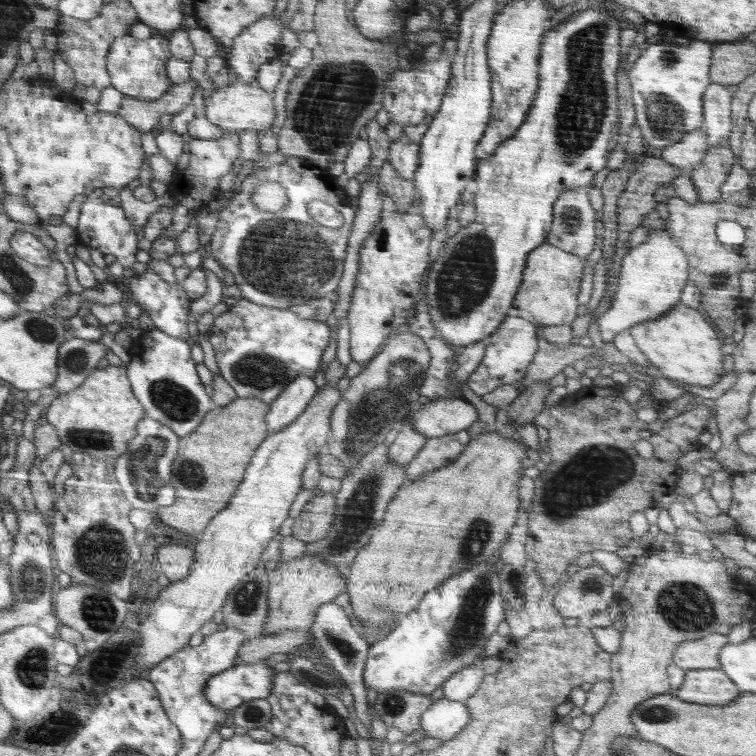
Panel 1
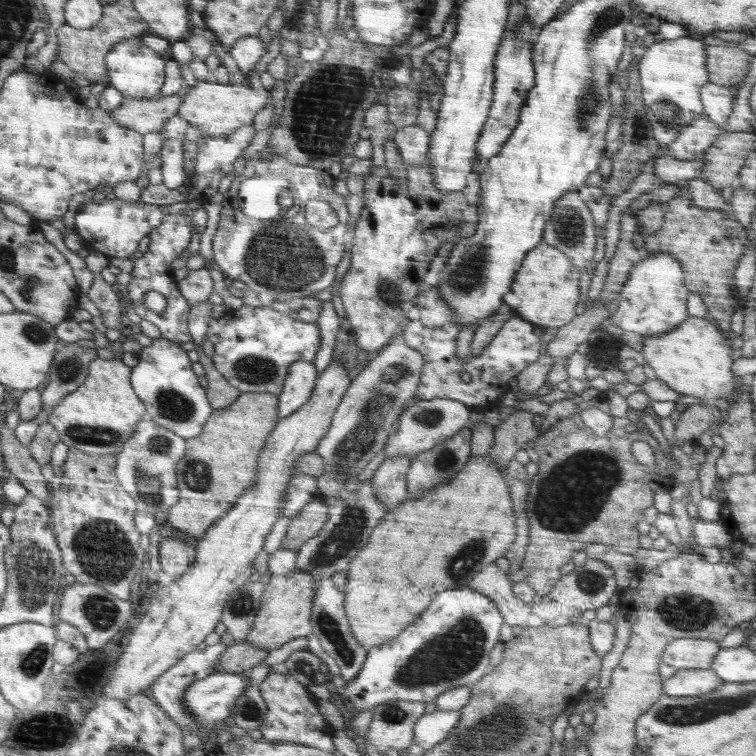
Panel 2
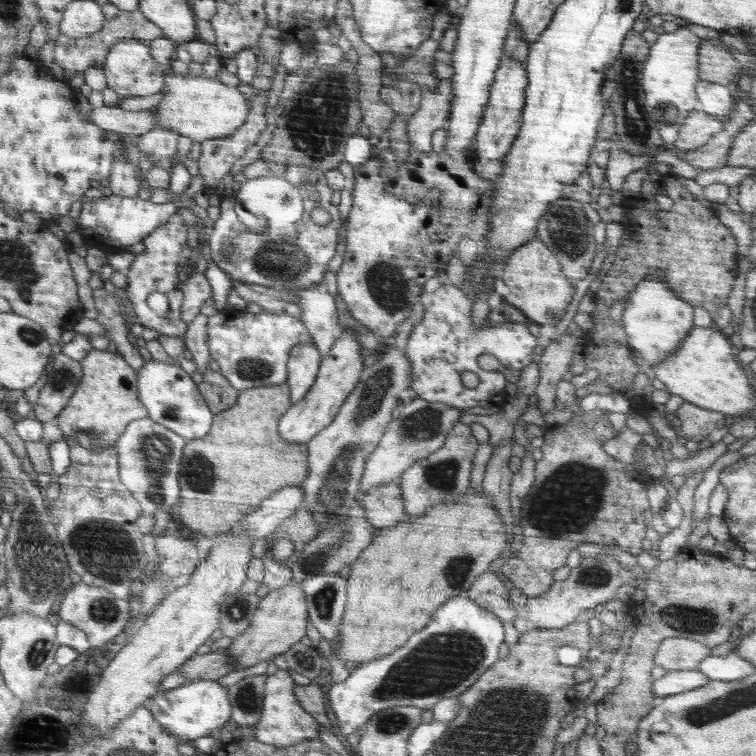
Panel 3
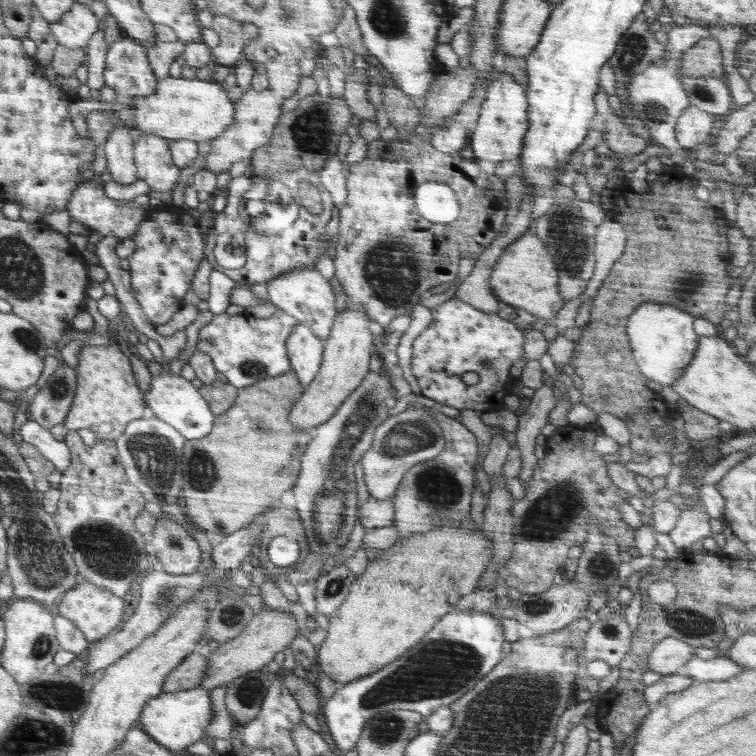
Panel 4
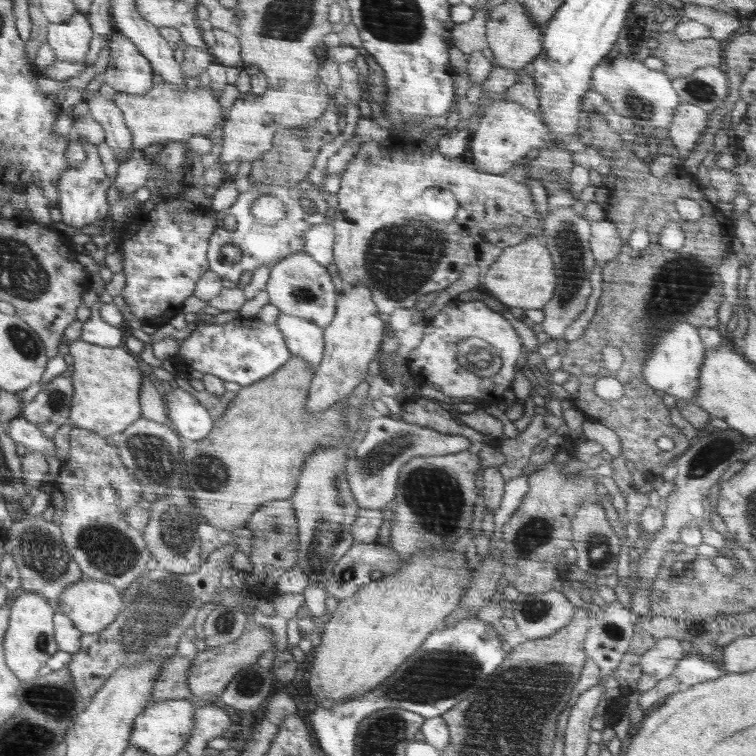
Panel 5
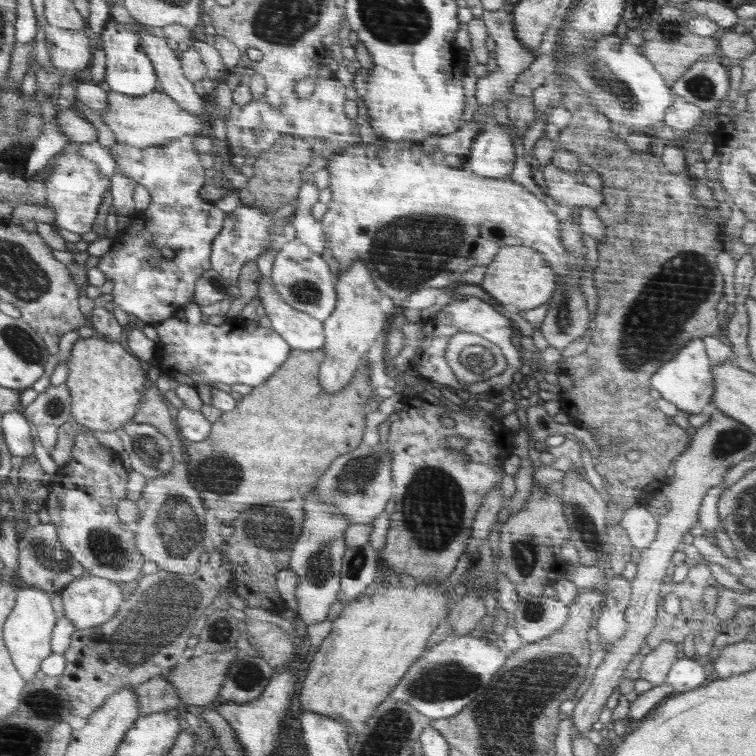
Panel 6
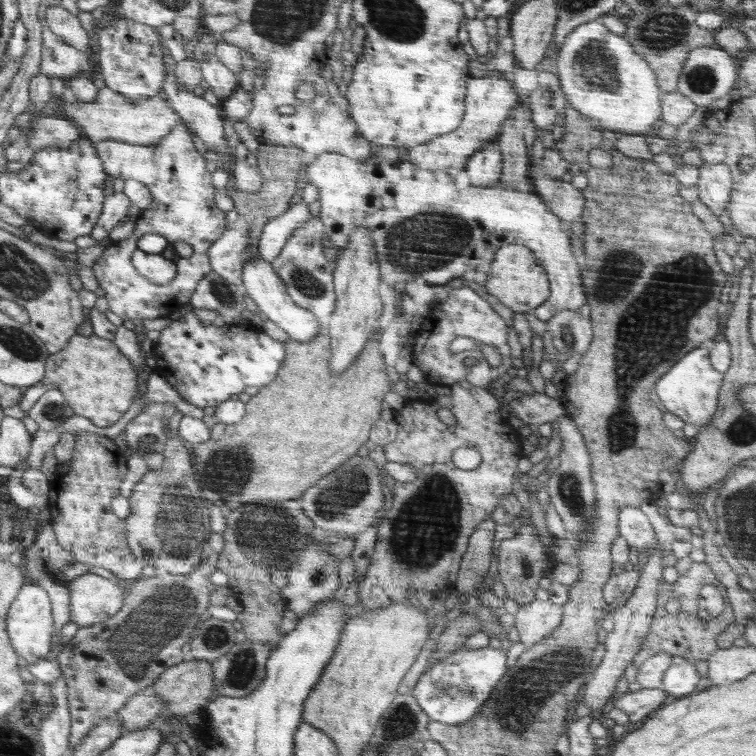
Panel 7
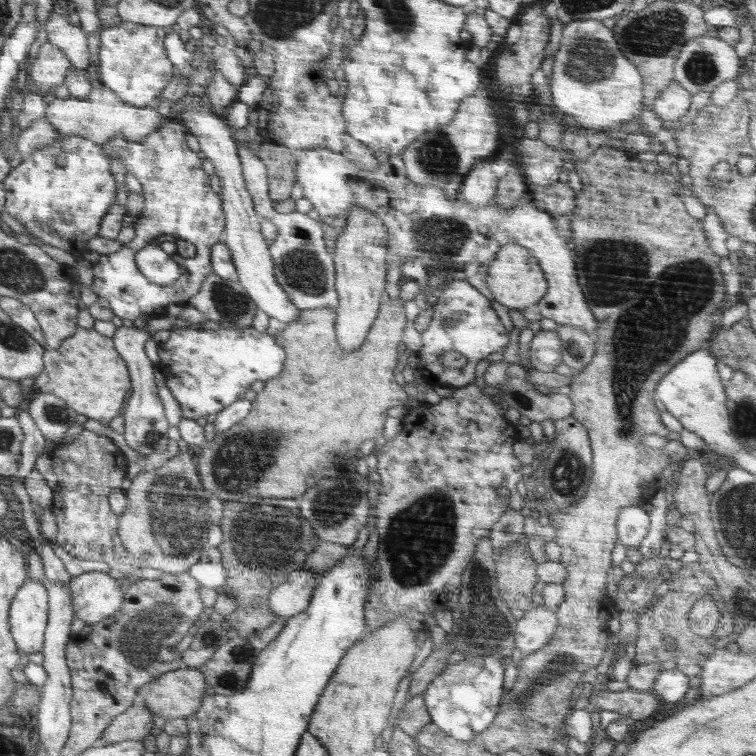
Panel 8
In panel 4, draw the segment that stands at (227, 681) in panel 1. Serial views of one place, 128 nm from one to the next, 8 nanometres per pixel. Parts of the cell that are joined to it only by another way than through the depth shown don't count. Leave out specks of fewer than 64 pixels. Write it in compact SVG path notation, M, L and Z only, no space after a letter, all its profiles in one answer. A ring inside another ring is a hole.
M200 686L176 693L162 692L159 697L148 702L141 721L144 729L156 738L156 741L160 741L172 751L180 752L204 740L204 728L212 723L214 716L215 709L210 699L210 690Z

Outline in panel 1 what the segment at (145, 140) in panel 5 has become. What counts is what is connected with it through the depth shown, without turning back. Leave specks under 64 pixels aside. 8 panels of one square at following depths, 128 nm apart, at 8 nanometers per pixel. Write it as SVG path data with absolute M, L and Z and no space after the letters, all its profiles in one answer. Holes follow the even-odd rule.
M240 81L240 86L215 89L205 102L206 118L212 125L222 128L226 134L248 130L264 132L272 128L276 120L276 108L274 108L272 96L260 88L257 81L250 83Z

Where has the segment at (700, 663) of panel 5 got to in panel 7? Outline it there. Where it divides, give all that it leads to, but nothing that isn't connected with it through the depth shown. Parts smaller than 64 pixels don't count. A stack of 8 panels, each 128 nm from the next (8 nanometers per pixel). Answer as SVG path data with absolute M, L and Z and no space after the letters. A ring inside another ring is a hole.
M685 661L670 665L670 668L664 672L659 686L669 694L670 699L677 699L696 692L698 682L700 682L700 674L695 665Z

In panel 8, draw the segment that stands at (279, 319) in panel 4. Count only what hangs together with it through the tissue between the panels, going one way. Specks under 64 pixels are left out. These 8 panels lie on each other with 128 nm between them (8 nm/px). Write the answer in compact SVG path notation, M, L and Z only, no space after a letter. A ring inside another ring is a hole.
M197 326L173 329L168 341L160 346L162 372L175 394L184 419L216 414L232 404L235 399L256 381L266 383L279 377L286 364L286 351L268 333L246 329L203 329Z

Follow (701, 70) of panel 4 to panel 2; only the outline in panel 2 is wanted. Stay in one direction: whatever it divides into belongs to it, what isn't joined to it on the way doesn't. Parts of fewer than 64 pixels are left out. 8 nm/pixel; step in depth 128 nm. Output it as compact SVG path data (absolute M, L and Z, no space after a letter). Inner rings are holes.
M708 45L708 70L711 82L724 87L740 84L749 73L750 53L741 47Z

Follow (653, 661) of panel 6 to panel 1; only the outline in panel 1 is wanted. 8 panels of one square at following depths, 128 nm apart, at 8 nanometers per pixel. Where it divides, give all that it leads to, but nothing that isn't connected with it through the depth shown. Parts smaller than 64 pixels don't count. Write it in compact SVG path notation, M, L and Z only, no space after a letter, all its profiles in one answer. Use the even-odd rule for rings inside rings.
M712 634L696 641L684 642L675 651L673 663L685 671L718 669L721 649L729 644L724 634Z

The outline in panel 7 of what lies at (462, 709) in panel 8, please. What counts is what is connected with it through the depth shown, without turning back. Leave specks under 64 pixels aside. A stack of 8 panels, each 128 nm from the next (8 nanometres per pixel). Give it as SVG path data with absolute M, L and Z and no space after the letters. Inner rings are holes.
M463 646L426 669L410 693L432 721L453 725L464 724L470 722L479 710L483 709L488 696L491 696L490 692L504 674L506 654L501 649L487 647L469 650Z

